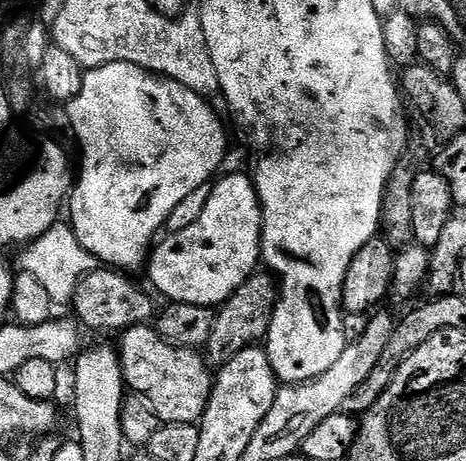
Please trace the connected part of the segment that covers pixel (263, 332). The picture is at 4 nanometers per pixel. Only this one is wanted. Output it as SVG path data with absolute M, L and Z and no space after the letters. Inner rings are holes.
M256 272L229 296L215 314L213 332L209 332L209 340L205 347L208 363L222 364L233 360L237 352L262 343L267 336L267 329L273 320L275 304L279 301L279 287L276 279L267 272Z

